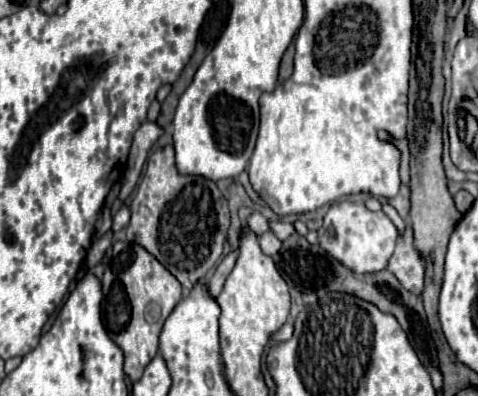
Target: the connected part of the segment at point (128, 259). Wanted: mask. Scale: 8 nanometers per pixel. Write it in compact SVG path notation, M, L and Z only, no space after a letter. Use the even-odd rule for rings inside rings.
M115 244L115 252L107 272L101 280L103 284L103 314L105 326L111 340L125 354L125 374L131 380L139 380L145 366L157 354L157 338L163 328L165 318L171 314L175 304L181 300L179 280L163 268L153 254L149 254L139 244Z

